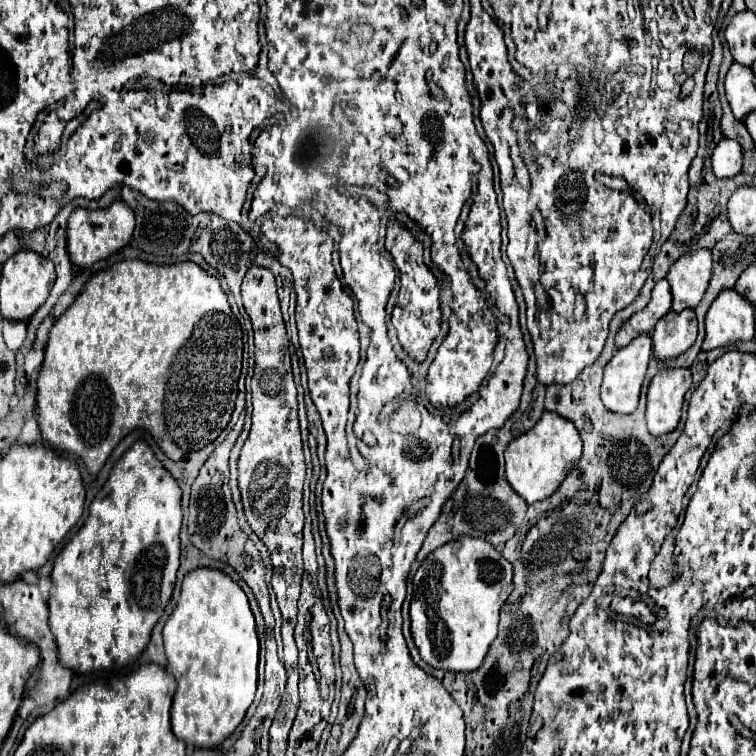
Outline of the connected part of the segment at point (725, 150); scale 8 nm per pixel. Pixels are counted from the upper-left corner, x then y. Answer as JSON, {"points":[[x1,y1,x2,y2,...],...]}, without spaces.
{"points":[[721,139,711,155,713,173,721,179,735,177,741,171,741,145,733,139]]}

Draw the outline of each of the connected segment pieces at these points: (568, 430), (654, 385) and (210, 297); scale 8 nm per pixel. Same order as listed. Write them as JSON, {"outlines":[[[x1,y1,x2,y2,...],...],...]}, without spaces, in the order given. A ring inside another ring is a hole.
{"outlines":[[[545,411,533,429,525,431,507,445,505,449,507,481,529,505,547,499,569,475,573,465,577,465,577,461,581,459,581,451,583,451,583,441,577,435,575,425,561,415]],[[663,369,653,377,647,391,647,429,651,435,667,435,679,425,689,389,689,369]],[[141,259,119,261,113,267,93,275,85,283,81,293,73,301,73,305,53,323,53,327,49,331,49,341,45,347,45,361,41,365,41,373,37,379,37,419,39,419,41,437,57,451,69,451,69,453,79,455,85,461,87,471,91,475,97,475,101,471,101,467,105,465,105,461,111,455,111,451,115,449,115,445,129,431,133,431,137,427,147,429,153,435,153,439,159,443,159,447,165,451,165,455,173,461,179,461,179,459,187,457,189,453,199,451,199,449,207,447,211,441,215,441,219,437,219,433,225,429,225,425,229,423,233,407,235,407,235,399,237,399,237,381,241,375,241,355,243,355,241,329,237,325,237,319,231,313,227,295,221,289,221,283,217,277,205,273,193,261,175,263,175,265,155,265,155,263,145,263],[167,381,169,381,169,403,165,403]]]}

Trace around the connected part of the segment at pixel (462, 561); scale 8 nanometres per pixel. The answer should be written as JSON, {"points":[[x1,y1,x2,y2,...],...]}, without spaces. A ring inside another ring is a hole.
{"points":[[459,537,427,555,413,577,413,587,411,633,423,661,451,673,479,669,497,637,499,611,513,591,511,563,489,541]]}

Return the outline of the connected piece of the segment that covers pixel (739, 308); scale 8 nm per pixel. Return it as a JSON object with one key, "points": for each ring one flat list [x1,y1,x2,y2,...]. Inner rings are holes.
{"points":[[723,289,705,315,707,337,703,341,703,351,753,339,753,309,755,305,741,297,735,289]]}

